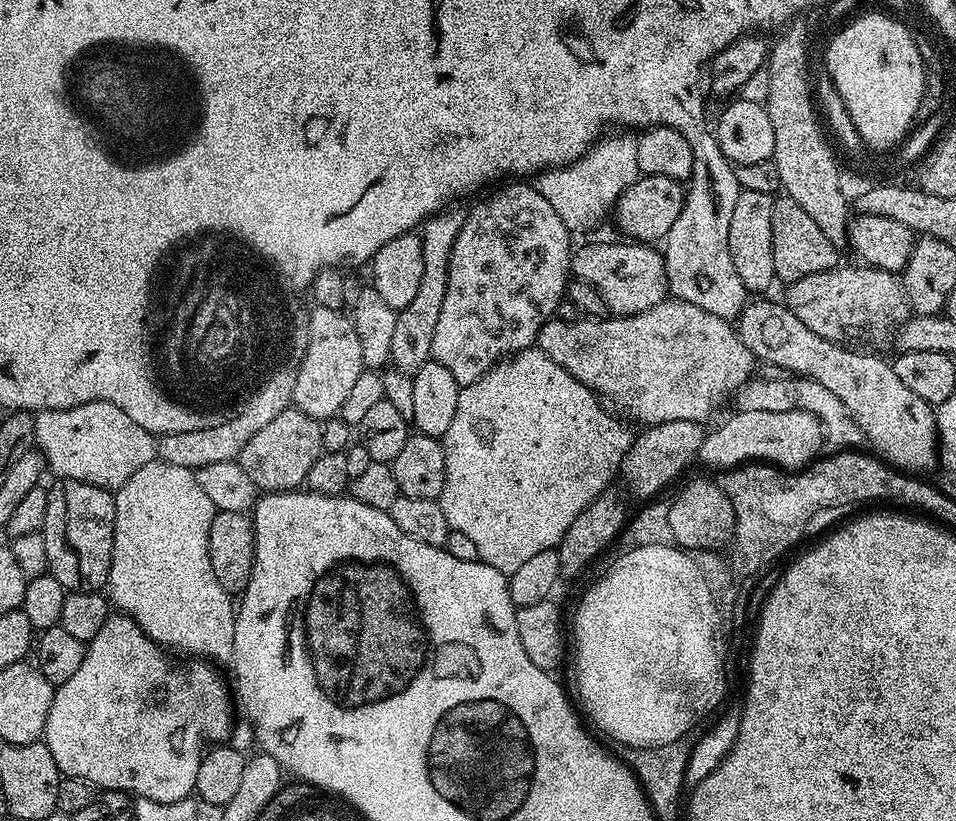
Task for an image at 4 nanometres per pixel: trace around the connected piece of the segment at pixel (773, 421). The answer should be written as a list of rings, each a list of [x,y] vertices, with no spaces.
[[[767,410],[733,411],[729,420],[724,420],[713,432],[709,431],[700,443],[699,463],[709,464],[712,470],[731,470],[749,462],[767,462],[781,470],[800,470],[817,459],[822,433],[820,423],[812,414],[790,410],[786,416],[772,416]]]

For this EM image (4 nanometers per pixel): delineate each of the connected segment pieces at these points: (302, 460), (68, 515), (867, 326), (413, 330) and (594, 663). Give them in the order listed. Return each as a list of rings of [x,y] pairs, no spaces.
[[[289,406],[278,414],[268,425],[262,426],[246,446],[242,446],[238,462],[250,482],[261,493],[295,492],[307,481],[310,466],[318,462],[322,454],[321,421],[310,418],[302,410]]]
[[[77,480],[63,481],[64,487],[64,544],[68,547],[68,560],[72,563],[72,572],[76,575],[76,580],[83,589],[100,590],[107,585],[108,575],[110,574],[110,562],[112,561],[112,551],[114,550],[114,518],[116,517],[116,498],[115,495],[107,488],[99,488],[93,484],[86,482],[78,482]]]
[[[837,266],[818,274],[806,274],[806,278],[787,285],[788,293],[782,296],[782,302],[814,334],[838,344],[852,342],[848,340],[876,340],[888,331],[889,335],[910,315],[901,281],[881,268],[859,267]]]
[[[449,206],[443,212],[429,216],[419,229],[422,242],[422,283],[418,286],[410,306],[399,309],[394,322],[394,335],[390,345],[391,367],[402,374],[413,377],[422,366],[432,359],[432,343],[434,342],[434,325],[438,323],[438,314],[442,311],[442,301],[446,299],[446,282],[450,274],[450,254],[454,250],[454,242],[458,238],[458,230],[464,225],[465,209]]]
[[[660,544],[658,546],[642,546],[630,548],[623,551],[620,558],[616,559],[614,564],[585,592],[581,598],[576,612],[574,614],[574,642],[576,644],[576,684],[578,692],[582,700],[582,704],[590,716],[591,720],[608,736],[620,742],[623,747],[629,748],[660,748],[662,745],[670,745],[675,741],[683,739],[688,733],[706,714],[710,713],[726,695],[728,688],[722,685],[722,642],[720,642],[720,632],[718,632],[718,622],[716,622],[716,614],[714,608],[710,604],[708,598],[708,590],[698,574],[698,570],[694,568],[694,564],[690,560],[686,560],[684,556],[672,552],[672,550],[664,550]]]

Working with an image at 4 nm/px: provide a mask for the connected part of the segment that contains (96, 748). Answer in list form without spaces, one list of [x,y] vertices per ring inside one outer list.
[[[123,614],[109,615],[108,621],[94,634],[92,640],[87,641],[82,658],[82,666],[66,682],[62,682],[53,691],[50,702],[50,714],[46,718],[46,726],[42,737],[43,743],[48,745],[50,754],[54,754],[54,762],[58,762],[61,773],[64,776],[73,776],[84,780],[100,790],[111,790],[114,792],[126,792],[141,800],[153,800],[169,804],[179,800],[187,800],[195,793],[196,779],[198,778],[198,766],[204,757],[206,745],[209,742],[224,742],[231,737],[234,727],[232,720],[232,704],[234,708],[234,696],[230,691],[230,684],[223,680],[215,672],[213,665],[208,662],[184,662],[188,664],[172,664],[173,657],[169,655],[160,645],[155,644],[140,627],[135,624],[129,616]]]

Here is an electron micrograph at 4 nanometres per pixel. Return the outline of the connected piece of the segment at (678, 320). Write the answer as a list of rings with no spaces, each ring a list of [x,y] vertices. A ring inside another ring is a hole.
[[[669,298],[633,316],[576,318],[573,324],[560,319],[545,322],[538,330],[535,347],[546,354],[546,358],[558,362],[558,366],[582,382],[582,386],[603,397],[609,405],[617,404],[629,421],[637,420],[640,426],[661,424],[667,420],[704,422],[715,408],[722,407],[727,400],[729,403],[736,391],[754,376],[753,354],[746,350],[735,327],[718,318],[718,314],[694,306],[694,302]]]

